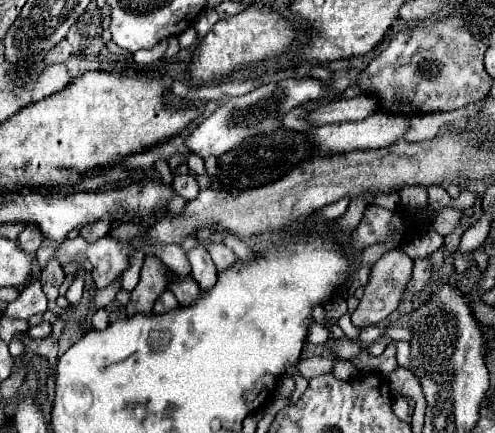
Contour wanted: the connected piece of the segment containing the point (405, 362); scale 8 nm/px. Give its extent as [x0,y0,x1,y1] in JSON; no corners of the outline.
[396,342,413,368]

